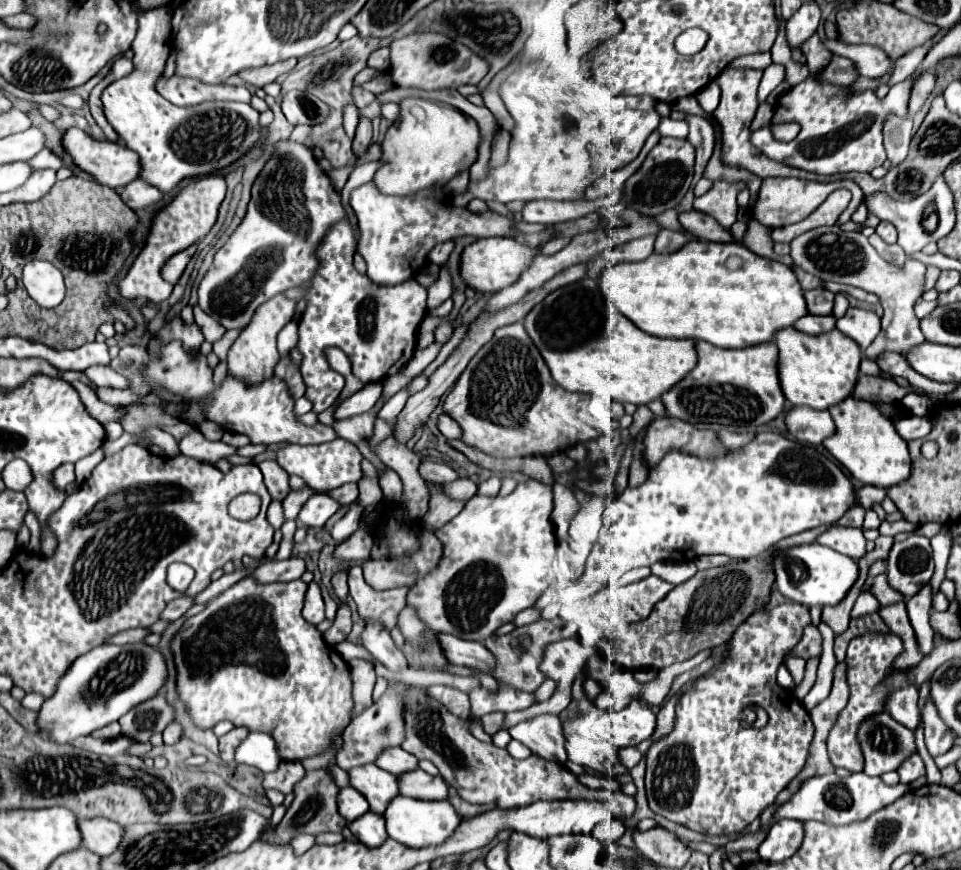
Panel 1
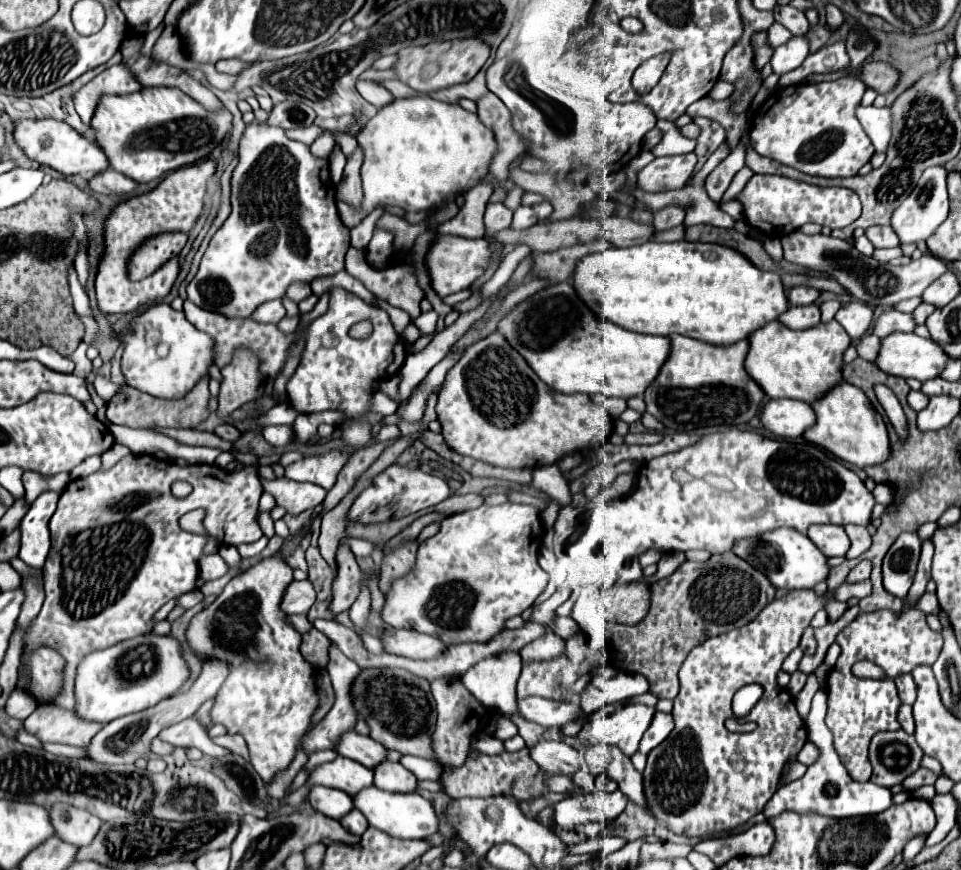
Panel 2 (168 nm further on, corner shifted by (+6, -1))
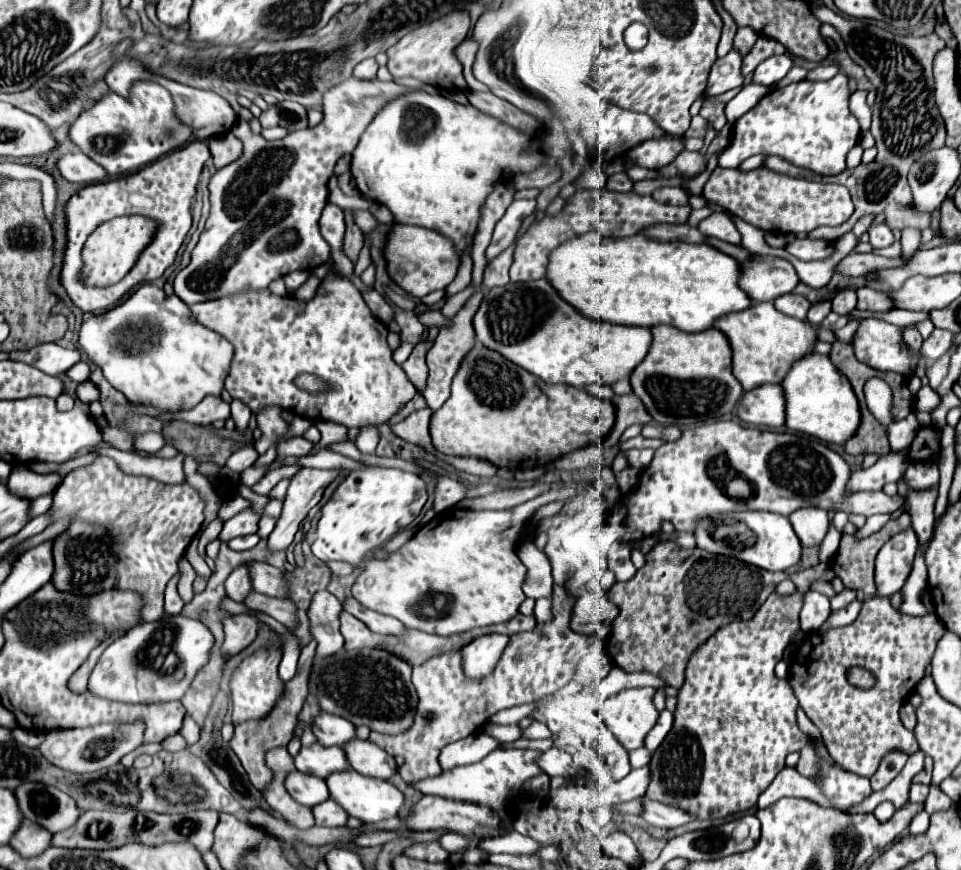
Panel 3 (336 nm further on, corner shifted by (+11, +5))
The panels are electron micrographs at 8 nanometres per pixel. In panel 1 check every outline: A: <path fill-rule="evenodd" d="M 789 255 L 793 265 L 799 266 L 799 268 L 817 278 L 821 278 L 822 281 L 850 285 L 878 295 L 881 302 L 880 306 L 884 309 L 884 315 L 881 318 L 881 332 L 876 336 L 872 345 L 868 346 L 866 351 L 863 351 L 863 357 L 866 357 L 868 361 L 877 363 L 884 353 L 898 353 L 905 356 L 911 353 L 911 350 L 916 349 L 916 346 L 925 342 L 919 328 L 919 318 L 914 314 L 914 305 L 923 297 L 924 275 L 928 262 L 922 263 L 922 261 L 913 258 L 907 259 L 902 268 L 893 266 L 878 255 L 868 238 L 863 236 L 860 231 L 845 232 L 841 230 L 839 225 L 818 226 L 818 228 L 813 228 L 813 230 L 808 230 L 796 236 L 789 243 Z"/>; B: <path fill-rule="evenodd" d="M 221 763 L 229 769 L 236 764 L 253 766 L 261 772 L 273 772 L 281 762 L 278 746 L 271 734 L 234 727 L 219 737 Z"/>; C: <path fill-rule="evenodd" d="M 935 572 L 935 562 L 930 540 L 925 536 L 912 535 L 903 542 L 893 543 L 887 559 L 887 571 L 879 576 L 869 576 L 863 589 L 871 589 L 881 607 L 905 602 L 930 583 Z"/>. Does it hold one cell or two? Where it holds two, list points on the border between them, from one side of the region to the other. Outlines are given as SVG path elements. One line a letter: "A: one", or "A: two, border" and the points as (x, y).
A: one
B: two, border (251, 731), (234, 751), (234, 761), (236, 763)
C: two, border (885, 572), (887, 581), (907, 598)

